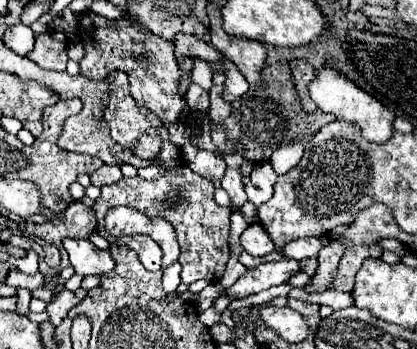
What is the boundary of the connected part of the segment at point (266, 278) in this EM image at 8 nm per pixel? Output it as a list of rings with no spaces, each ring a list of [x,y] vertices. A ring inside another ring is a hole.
[[[278,260],[278,262],[264,262],[252,270],[248,270],[234,286],[228,288],[228,296],[244,298],[256,292],[262,292],[270,286],[280,286],[290,280],[292,274],[300,270],[296,260]]]

